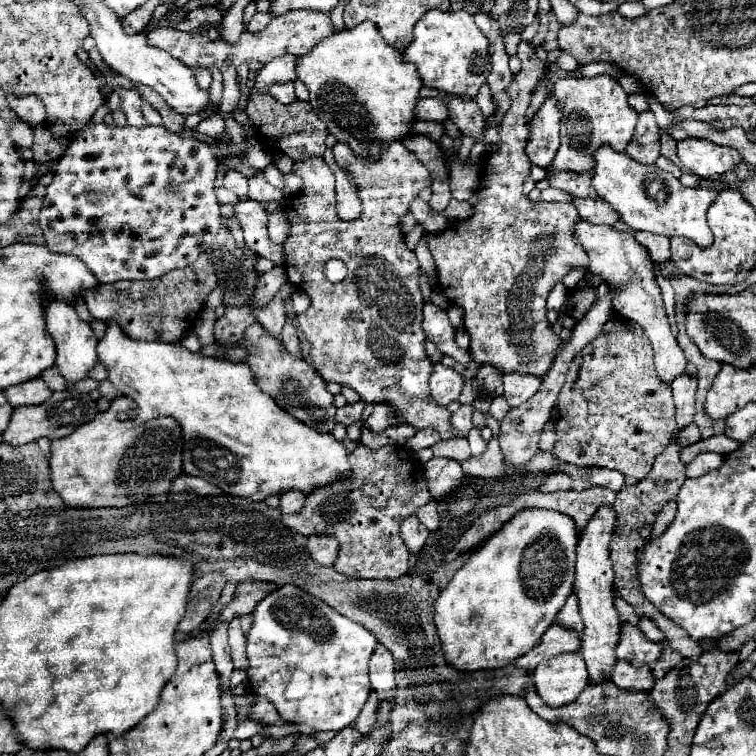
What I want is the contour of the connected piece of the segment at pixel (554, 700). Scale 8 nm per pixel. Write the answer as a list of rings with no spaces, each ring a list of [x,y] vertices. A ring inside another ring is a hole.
[[[563,653],[553,659],[543,659],[533,671],[535,691],[549,707],[571,703],[587,683],[589,675],[581,653]]]

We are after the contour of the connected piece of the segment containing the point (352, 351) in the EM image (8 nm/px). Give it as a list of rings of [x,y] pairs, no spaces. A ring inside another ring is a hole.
[[[393,141],[391,145],[381,143],[381,159],[375,161],[375,163],[367,163],[367,161],[355,157],[353,151],[349,149],[349,145],[345,145],[345,143],[337,143],[337,145],[335,145],[333,157],[335,157],[337,165],[343,167],[345,173],[349,173],[351,177],[357,177],[357,179],[359,179],[359,186],[361,186],[361,189],[357,189],[357,193],[359,193],[359,197],[361,197],[361,201],[363,201],[363,213],[361,213],[359,219],[355,219],[355,221],[341,221],[341,219],[337,217],[337,213],[335,213],[335,177],[333,177],[329,165],[323,161],[323,157],[311,157],[311,159],[307,159],[307,161],[295,163],[293,173],[297,173],[297,175],[305,181],[305,185],[303,185],[303,189],[301,189],[299,195],[289,197],[287,203],[285,203],[285,211],[287,211],[287,217],[289,217],[289,221],[291,221],[291,235],[289,235],[287,241],[283,243],[285,271],[287,271],[289,281],[295,283],[299,289],[303,289],[303,291],[309,295],[309,299],[311,299],[309,309],[307,309],[305,313],[297,315],[297,323],[299,323],[299,329],[301,329],[303,337],[305,337],[305,339],[309,341],[309,345],[311,345],[309,357],[311,357],[311,361],[313,361],[313,367],[321,373],[321,377],[323,377],[325,381],[333,381],[333,383],[339,383],[339,385],[347,385],[347,387],[351,387],[353,391],[357,391],[357,393],[361,395],[361,401],[363,401],[363,403],[387,403],[387,405],[393,409],[393,413],[399,415],[399,417],[403,419],[401,423],[409,423],[409,425],[413,425],[415,429],[427,429],[427,427],[431,427],[431,429],[435,429],[435,431],[441,435],[441,439],[455,439],[455,437],[457,437],[457,431],[453,431],[453,427],[451,427],[451,423],[449,423],[451,413],[447,411],[447,407],[439,405],[439,403],[431,397],[431,393],[429,393],[429,375],[431,375],[431,367],[433,367],[433,365],[431,365],[429,355],[427,355],[427,351],[425,351],[425,341],[427,341],[427,337],[425,337],[425,331],[423,331],[423,327],[421,327],[421,319],[423,319],[423,311],[421,311],[421,309],[423,309],[423,295],[421,295],[421,289],[419,289],[419,261],[417,261],[415,253],[407,249],[405,237],[403,237],[401,227],[399,227],[399,219],[409,211],[409,203],[419,195],[421,189],[425,189],[425,187],[431,185],[431,173],[427,171],[427,167],[425,167],[423,163],[417,161],[417,157],[415,157],[401,141]],[[333,257],[335,257],[335,259],[341,259],[341,261],[347,265],[347,269],[349,269],[347,277],[345,277],[341,283],[331,283],[331,281],[327,281],[325,275],[323,275],[323,267],[325,267],[327,259],[333,259]]]

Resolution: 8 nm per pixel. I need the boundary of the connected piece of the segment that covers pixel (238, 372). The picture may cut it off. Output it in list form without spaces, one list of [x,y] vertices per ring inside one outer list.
[[[107,323],[105,337],[97,345],[99,363],[107,365],[109,381],[137,403],[135,423],[153,417],[173,417],[183,429],[183,473],[201,477],[229,495],[241,495],[253,501],[265,501],[269,495],[301,491],[309,495],[317,487],[327,487],[339,479],[351,477],[347,449],[331,433],[319,433],[309,425],[285,413],[269,395],[259,391],[253,373],[245,363],[203,357],[175,343],[149,343],[129,339],[117,323]]]

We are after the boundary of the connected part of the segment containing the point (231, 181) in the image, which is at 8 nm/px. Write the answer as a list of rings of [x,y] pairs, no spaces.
[[[227,171],[223,185],[225,185],[225,189],[233,191],[233,193],[239,195],[239,197],[247,193],[247,179],[245,179],[243,175],[239,175],[237,171]]]

